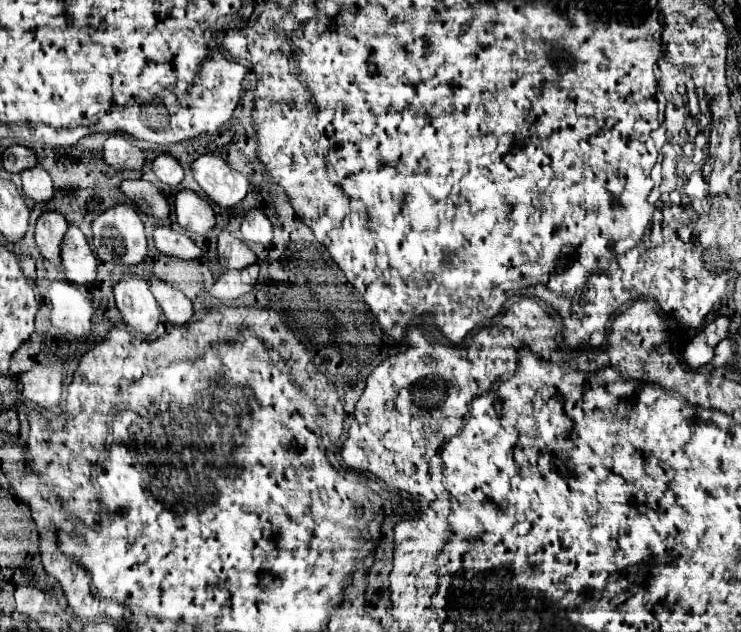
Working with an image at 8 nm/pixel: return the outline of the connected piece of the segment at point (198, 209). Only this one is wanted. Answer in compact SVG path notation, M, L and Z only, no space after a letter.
M180 190L176 194L174 210L178 226L192 236L206 236L208 230L216 224L210 202L192 190Z

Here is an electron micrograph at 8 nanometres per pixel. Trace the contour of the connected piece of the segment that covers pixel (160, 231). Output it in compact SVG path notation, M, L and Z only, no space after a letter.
M154 226L152 240L160 252L176 256L176 258L192 260L192 258L202 256L202 250L188 236L174 232L170 226Z

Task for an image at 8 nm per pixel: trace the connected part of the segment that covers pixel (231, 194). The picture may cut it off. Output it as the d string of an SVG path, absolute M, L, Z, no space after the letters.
M202 154L192 162L192 176L204 194L222 208L236 206L248 194L248 180L244 174L232 170L228 162L214 154Z

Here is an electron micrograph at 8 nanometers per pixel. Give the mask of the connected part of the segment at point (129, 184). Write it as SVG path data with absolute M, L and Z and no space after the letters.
M124 180L120 184L120 190L136 204L136 208L144 214L156 216L156 218L168 218L170 206L166 196L146 180Z

